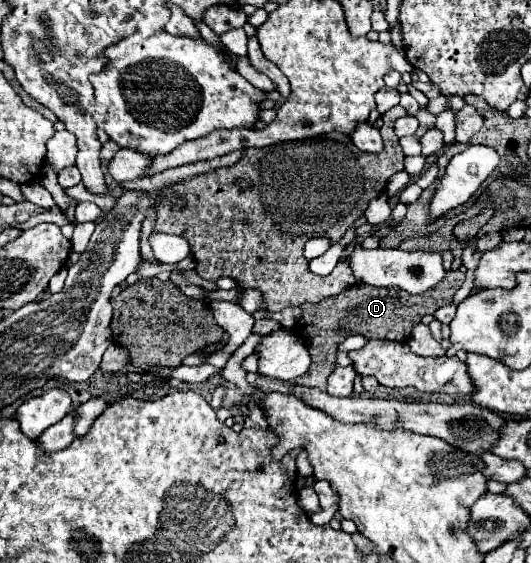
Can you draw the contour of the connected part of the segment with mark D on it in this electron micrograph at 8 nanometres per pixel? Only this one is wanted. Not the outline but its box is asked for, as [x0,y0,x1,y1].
[294,271,464,391]

